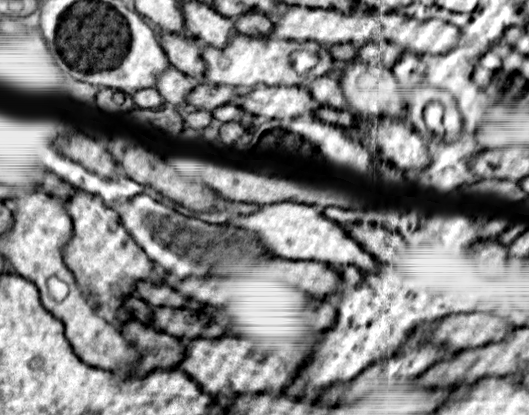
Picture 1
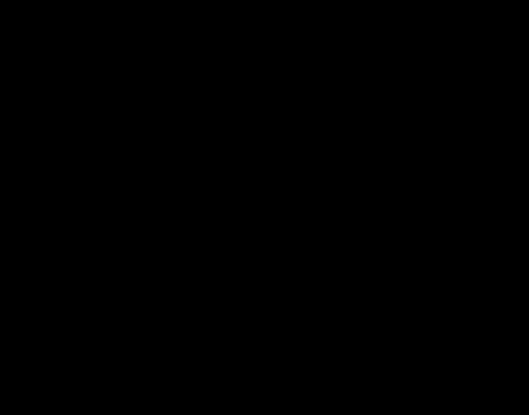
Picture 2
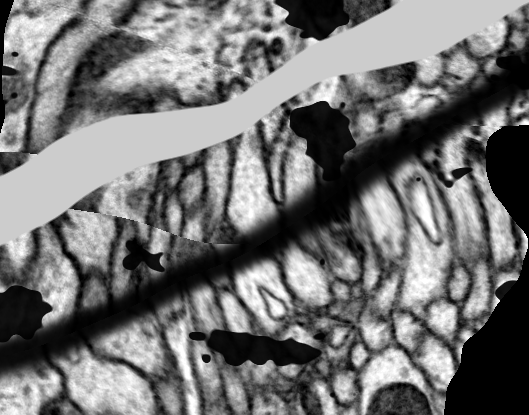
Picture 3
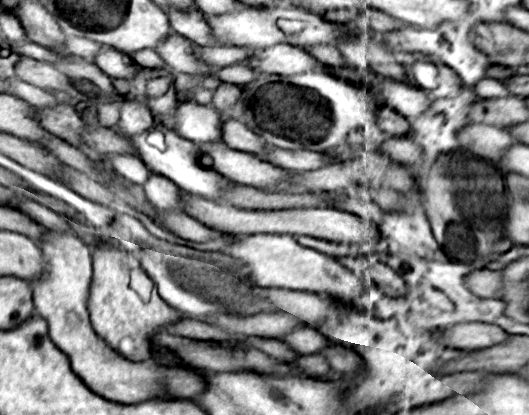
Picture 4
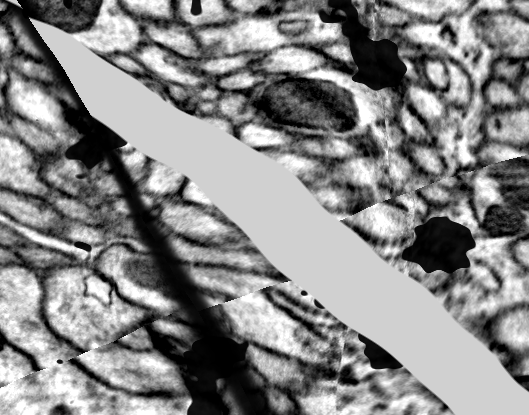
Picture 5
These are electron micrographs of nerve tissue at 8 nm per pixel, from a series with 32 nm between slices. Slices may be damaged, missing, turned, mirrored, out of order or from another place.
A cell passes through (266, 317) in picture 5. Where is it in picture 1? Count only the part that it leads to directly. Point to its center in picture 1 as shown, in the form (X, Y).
(291, 230)

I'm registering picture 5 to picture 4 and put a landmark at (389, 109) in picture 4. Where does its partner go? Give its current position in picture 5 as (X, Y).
(405, 108)

